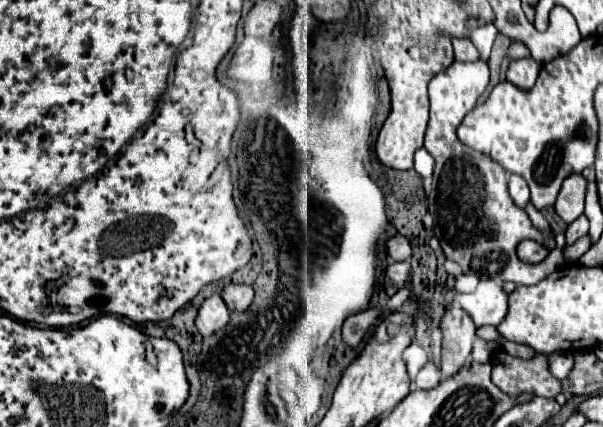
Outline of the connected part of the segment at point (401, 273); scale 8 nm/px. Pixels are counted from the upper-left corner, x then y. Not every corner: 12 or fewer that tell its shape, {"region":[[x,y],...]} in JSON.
{"region":[[411,263],[387,267],[385,289],[395,295],[411,279]]}

